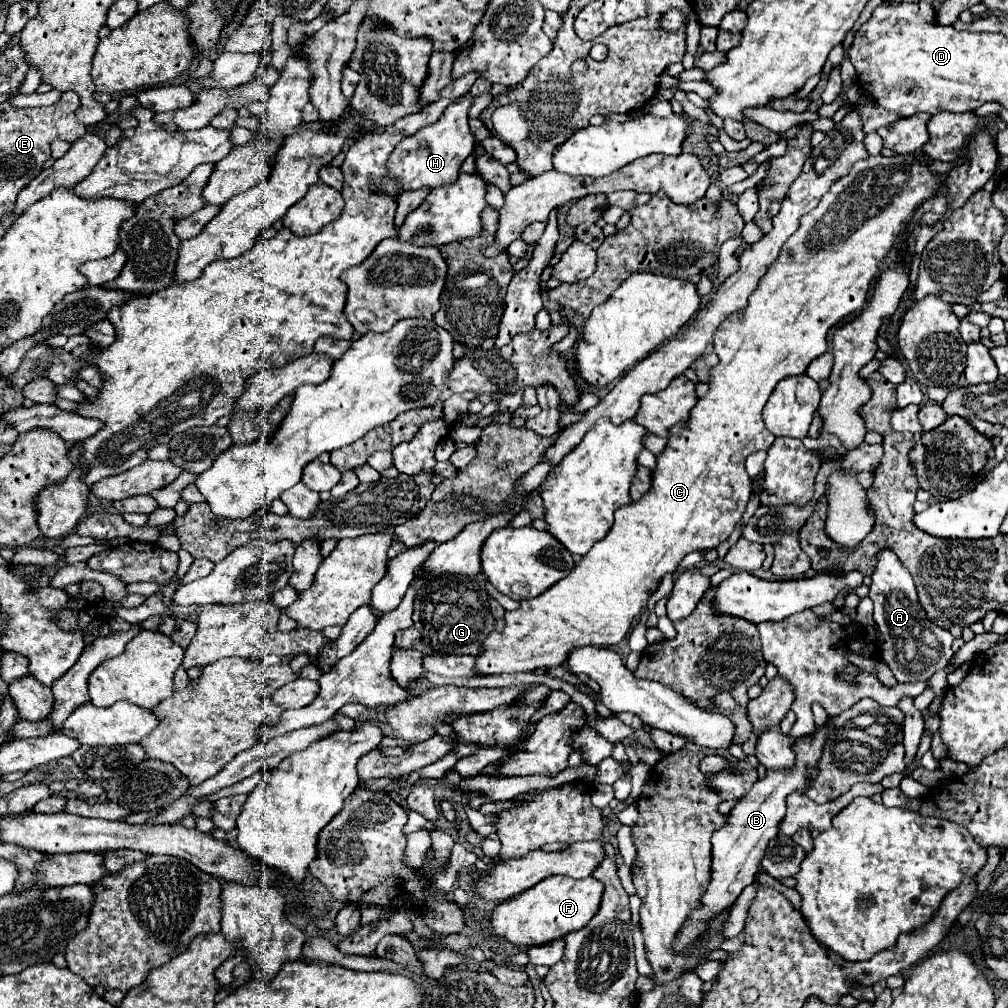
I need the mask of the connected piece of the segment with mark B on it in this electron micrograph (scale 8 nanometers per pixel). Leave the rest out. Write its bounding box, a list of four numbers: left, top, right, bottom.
[673,728,829,952]

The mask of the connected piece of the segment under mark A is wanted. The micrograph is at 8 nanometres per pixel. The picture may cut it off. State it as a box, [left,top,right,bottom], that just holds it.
[869,548,953,682]

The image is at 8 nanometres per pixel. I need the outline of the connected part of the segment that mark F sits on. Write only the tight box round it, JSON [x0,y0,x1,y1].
[491,876,603,948]

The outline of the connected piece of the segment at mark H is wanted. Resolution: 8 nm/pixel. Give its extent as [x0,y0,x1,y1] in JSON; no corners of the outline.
[387,96,475,190]

